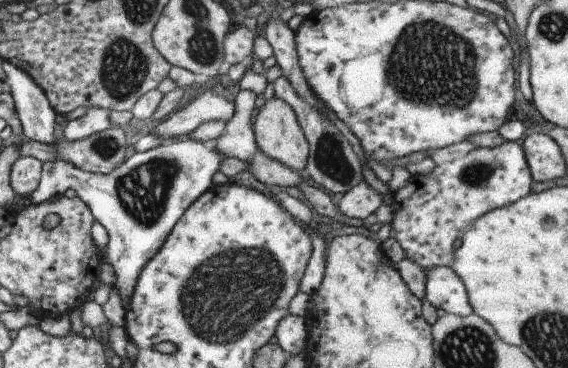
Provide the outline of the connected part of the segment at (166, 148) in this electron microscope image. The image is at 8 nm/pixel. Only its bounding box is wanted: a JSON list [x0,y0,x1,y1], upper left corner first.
[27,138,227,308]

